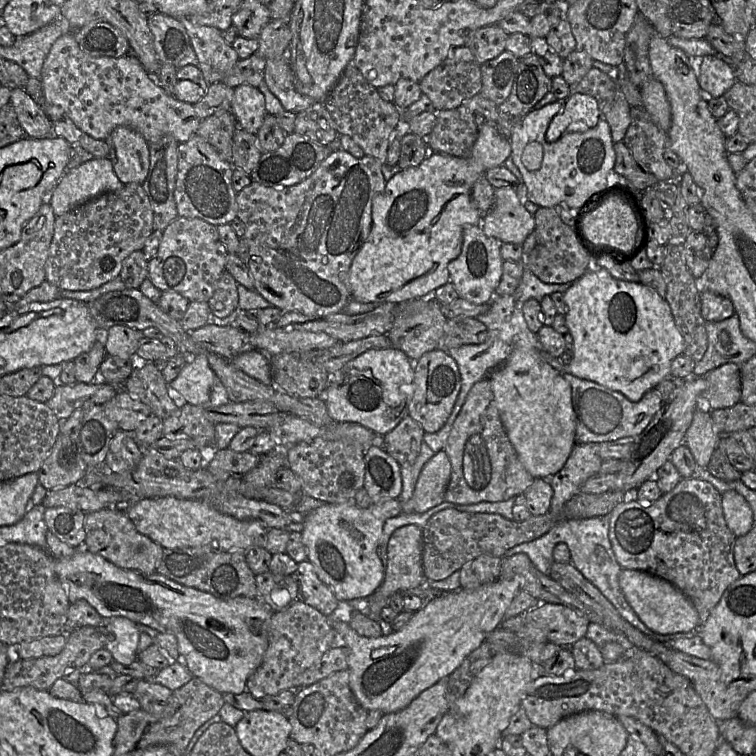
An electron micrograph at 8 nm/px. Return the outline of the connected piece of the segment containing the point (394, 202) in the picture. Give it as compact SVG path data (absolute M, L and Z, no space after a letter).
M485 123L479 128L469 156L430 152L418 166L401 169L387 180L384 191L373 198L371 231L349 270L351 298L363 303L405 303L428 298L437 288L450 282L448 264L461 252L464 228L481 225L482 215L472 199L472 187L487 170L502 166L510 155L508 138L495 125Z

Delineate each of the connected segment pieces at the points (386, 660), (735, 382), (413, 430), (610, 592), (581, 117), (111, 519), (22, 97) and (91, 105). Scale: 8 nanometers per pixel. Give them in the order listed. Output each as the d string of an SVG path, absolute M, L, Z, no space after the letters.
M497 579L474 590L458 589L452 592L441 592L434 599L425 602L424 606L414 612L408 622L400 629L378 638L359 635L348 622L330 617L330 622L348 652L348 671L350 688L366 710L378 710L383 714L398 712L407 707L419 694L433 686L439 680L449 677L477 649L488 636L499 628L506 618L506 612L520 591L517 579Z
M723 364L710 371L705 379L707 386L701 395L708 400L711 409L729 408L740 402L740 366Z
M409 415L389 433L382 436L382 447L403 466L413 464L419 455L425 431Z
M610 514L588 519L571 519L557 522L545 535L531 542L519 544L505 554L511 557L514 554L526 554L534 566L543 574L550 575L554 562L553 550L558 543L565 543L571 554L571 564L614 605L621 616L639 629L645 635L659 642L667 642L678 638L693 637L696 631L680 632L673 634L658 634L647 627L627 602L619 584L622 567L618 563L609 539Z
M570 93L568 98L565 100L557 101L563 101L564 106L561 111L553 118L548 127L546 133L547 141L551 142L557 140L560 136L567 132L568 126L574 122L582 123L583 126L587 125L590 128L598 124L600 119L603 118L604 103L600 102L593 96L580 93Z
M105 508L86 513L84 549L102 556L116 566L144 574L156 572L164 548L141 534L126 514L125 508Z
M13 88L9 104L14 108L18 121L28 137L41 139L53 136L50 118L24 89Z
M73 32L53 44L40 81L47 114L52 118L69 117L77 128L95 139L105 140L117 127L126 126L141 133L147 142L171 135L183 143L197 135L201 122L194 105L167 94L136 56L90 56L80 49Z

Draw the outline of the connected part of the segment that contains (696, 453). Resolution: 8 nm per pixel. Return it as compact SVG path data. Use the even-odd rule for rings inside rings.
M697 408L683 444L690 449L696 463L706 468L720 437L721 434L716 431L710 413Z

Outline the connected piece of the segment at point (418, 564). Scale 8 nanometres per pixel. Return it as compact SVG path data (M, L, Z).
M410 524L393 532L388 542L384 581L377 591L369 597L367 616L370 619L379 622L381 611L388 605L389 597L399 590L411 590L427 582L428 579L425 577L423 570L422 552L422 528Z

